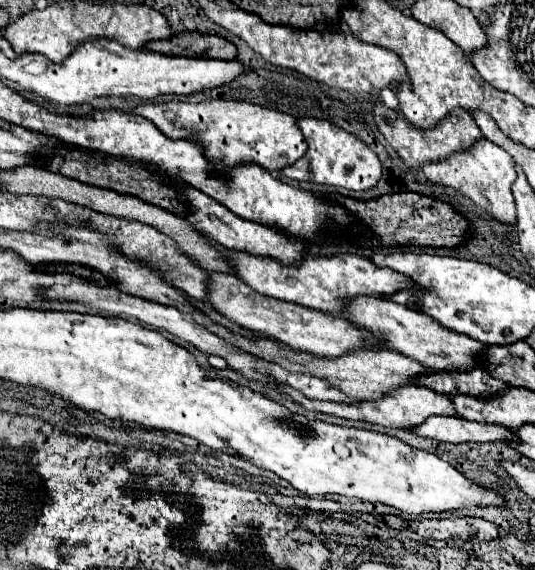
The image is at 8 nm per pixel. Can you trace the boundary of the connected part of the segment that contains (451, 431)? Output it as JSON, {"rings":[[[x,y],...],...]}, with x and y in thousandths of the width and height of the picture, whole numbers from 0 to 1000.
{"rings":[[[802,732],[791,746],[776,749],[772,760],[817,774],[869,777],[869,774],[966,774],[955,753],[936,746],[888,742],[862,732]]]}

